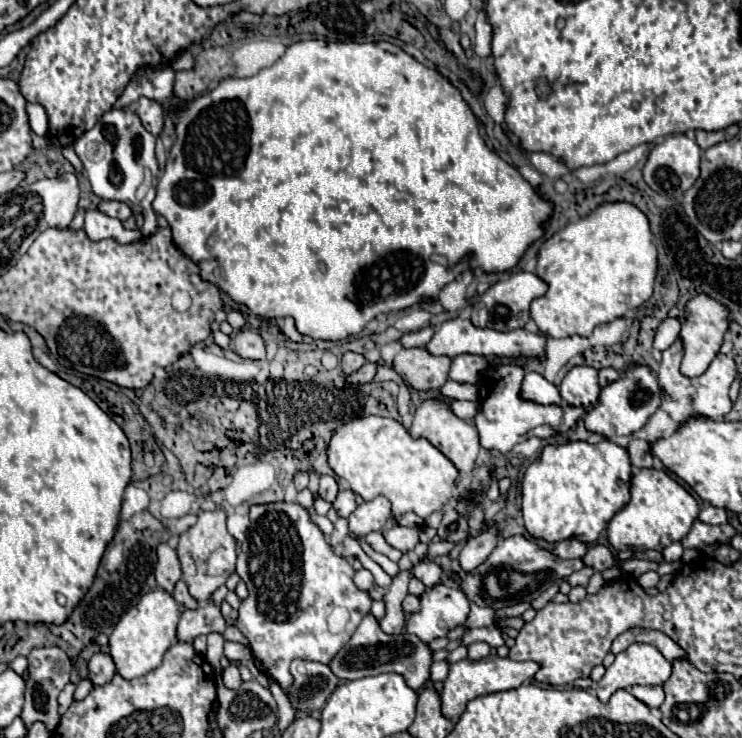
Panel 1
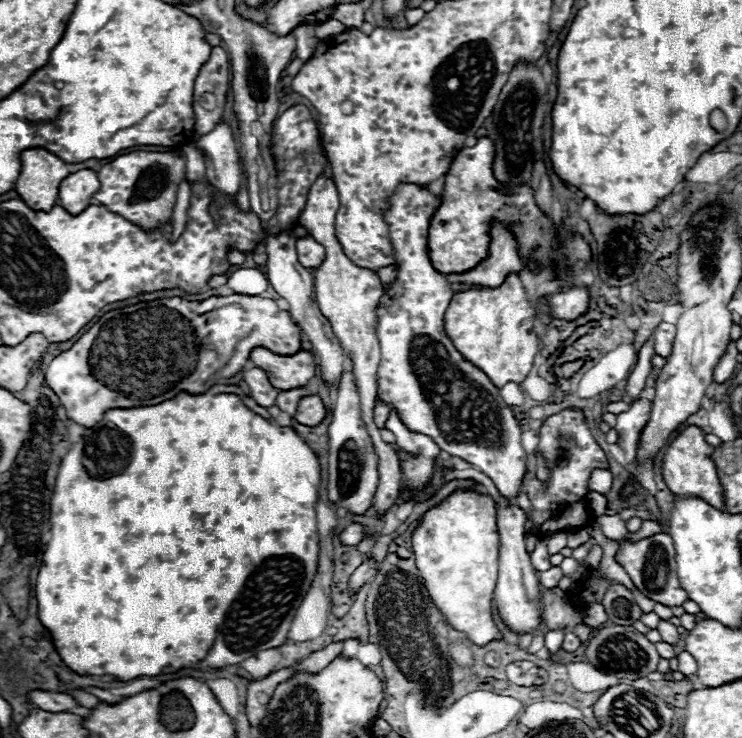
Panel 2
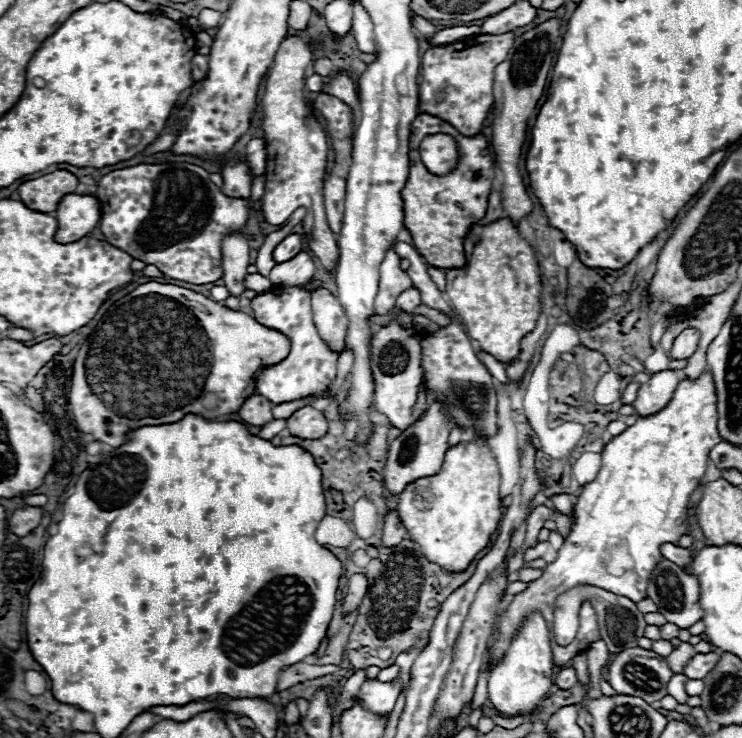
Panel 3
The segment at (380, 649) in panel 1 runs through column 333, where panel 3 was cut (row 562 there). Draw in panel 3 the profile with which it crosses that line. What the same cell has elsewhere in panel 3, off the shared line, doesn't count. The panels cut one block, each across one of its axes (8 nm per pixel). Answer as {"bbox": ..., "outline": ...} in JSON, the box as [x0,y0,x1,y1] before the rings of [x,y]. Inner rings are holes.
{"bbox":[648,558,704,628],"outline":[[[662,558],[658,566],[652,570],[650,582],[648,582],[648,598],[658,606],[658,612],[678,628],[690,628],[698,620],[702,620],[704,610],[700,608],[700,584],[694,576],[682,572],[676,564]]]}

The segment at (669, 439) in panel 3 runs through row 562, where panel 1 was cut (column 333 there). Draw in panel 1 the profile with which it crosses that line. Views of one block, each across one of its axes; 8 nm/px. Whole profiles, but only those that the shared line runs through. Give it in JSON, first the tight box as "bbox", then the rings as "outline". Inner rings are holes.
{"bbox":[236,504,372,690],"outline":[[[254,504],[248,516],[248,536],[236,560],[236,572],[248,586],[248,598],[238,608],[236,626],[250,640],[250,650],[262,662],[266,676],[288,690],[290,662],[296,658],[330,662],[370,612],[372,598],[354,586],[354,568],[344,556],[334,554],[304,506]]]}

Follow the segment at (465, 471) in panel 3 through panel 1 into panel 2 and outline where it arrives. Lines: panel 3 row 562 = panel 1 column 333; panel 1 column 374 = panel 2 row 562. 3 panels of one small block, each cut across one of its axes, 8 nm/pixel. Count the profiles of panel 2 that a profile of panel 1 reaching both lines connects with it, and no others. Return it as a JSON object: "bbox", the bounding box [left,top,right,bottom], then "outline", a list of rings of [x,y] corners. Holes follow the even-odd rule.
{"bbox":[416,490,502,646],"outline":[[[460,490],[440,506],[428,510],[416,528],[416,566],[432,602],[440,608],[440,614],[452,628],[464,632],[476,646],[486,646],[488,642],[502,638],[502,632],[492,618],[492,594],[498,574],[498,526],[492,498],[474,490]]]}

